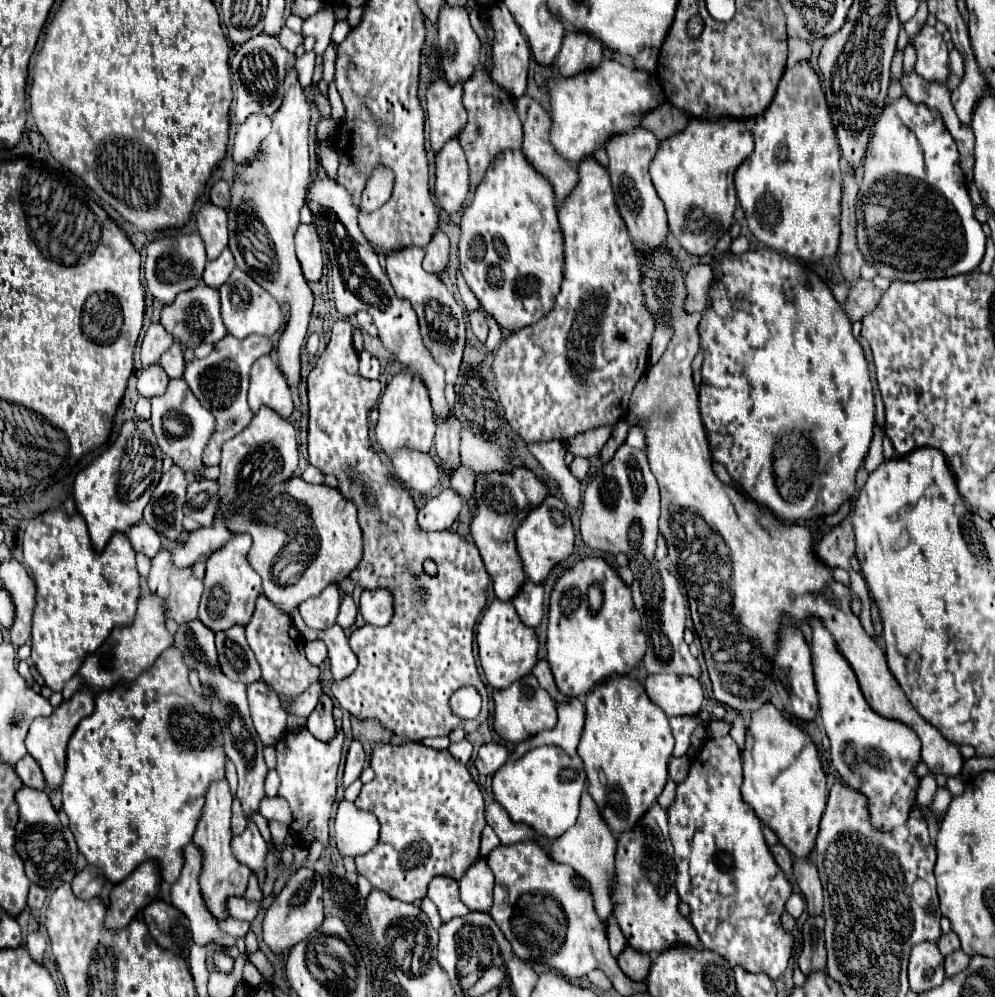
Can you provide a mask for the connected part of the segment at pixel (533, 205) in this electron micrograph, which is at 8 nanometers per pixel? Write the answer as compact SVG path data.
M521 149L503 151L499 159L489 165L483 181L477 185L475 197L461 217L459 261L465 283L477 295L485 311L491 313L503 329L519 331L527 325L537 323L553 309L565 267L563 235L559 229L555 195L549 187L549 181L531 169Z

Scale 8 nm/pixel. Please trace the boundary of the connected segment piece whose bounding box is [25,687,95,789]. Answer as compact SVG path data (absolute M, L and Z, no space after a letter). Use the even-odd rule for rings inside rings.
M89 687L87 689L79 689L79 693L75 693L69 701L63 701L49 717L39 717L39 719L33 721L25 743L27 743L29 755L41 765L41 769L43 769L43 773L47 777L49 789L61 787L63 769L65 769L67 741L69 741L71 733L75 731L75 727L83 721L83 717L89 717L93 713L93 705L95 705L95 693Z

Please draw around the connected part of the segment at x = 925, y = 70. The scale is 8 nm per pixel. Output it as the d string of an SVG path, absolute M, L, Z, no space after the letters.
M923 25L923 31L913 39L917 47L915 71L927 81L943 81L947 77L949 49L935 27Z

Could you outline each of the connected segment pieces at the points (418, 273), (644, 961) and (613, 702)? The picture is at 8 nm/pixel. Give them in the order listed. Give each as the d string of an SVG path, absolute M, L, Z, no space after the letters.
M407 247L399 253L393 253L387 257L387 275L391 279L391 285L397 293L397 297L407 299L411 307L415 309L421 325L421 337L427 349L431 351L437 365L445 369L445 381L449 385L455 385L455 377L459 377L459 367L463 361L465 351L465 319L463 309L451 295L451 291L445 287L439 275L427 273L423 269L423 257L425 251L421 247Z
M625 947L619 957L617 957L617 963L621 967L621 971L631 977L633 981L645 981L647 977L647 969L651 967L651 957L647 953L641 953L641 951L635 951L633 947Z
M615 675L587 693L585 727L577 751L585 763L585 773L589 781L587 791L597 803L599 813L611 827L613 835L617 837L619 833L635 825L635 819L639 819L657 801L659 793L667 783L667 763L673 753L673 735L669 719L663 709L659 709L659 705L655 705L647 697L647 691L637 679L631 679L629 675Z

